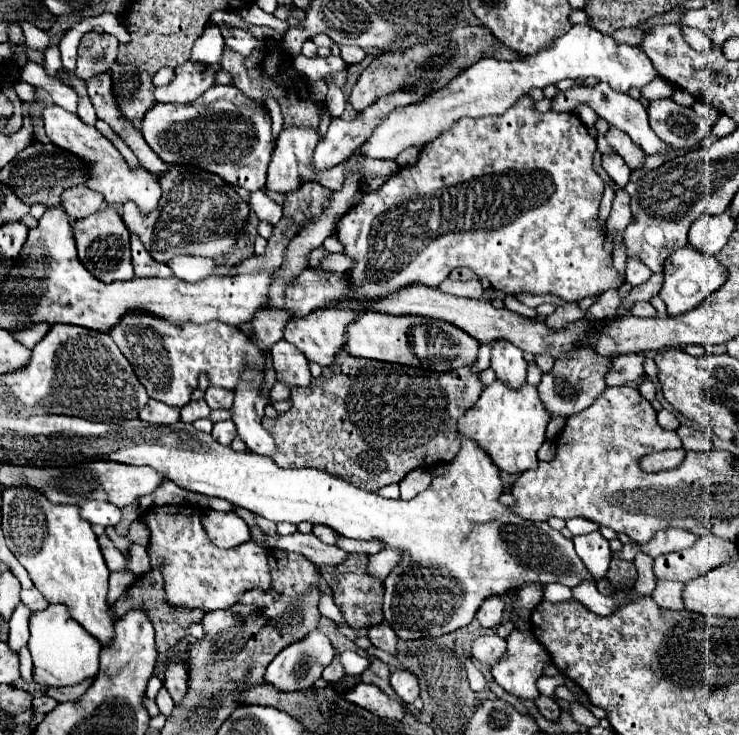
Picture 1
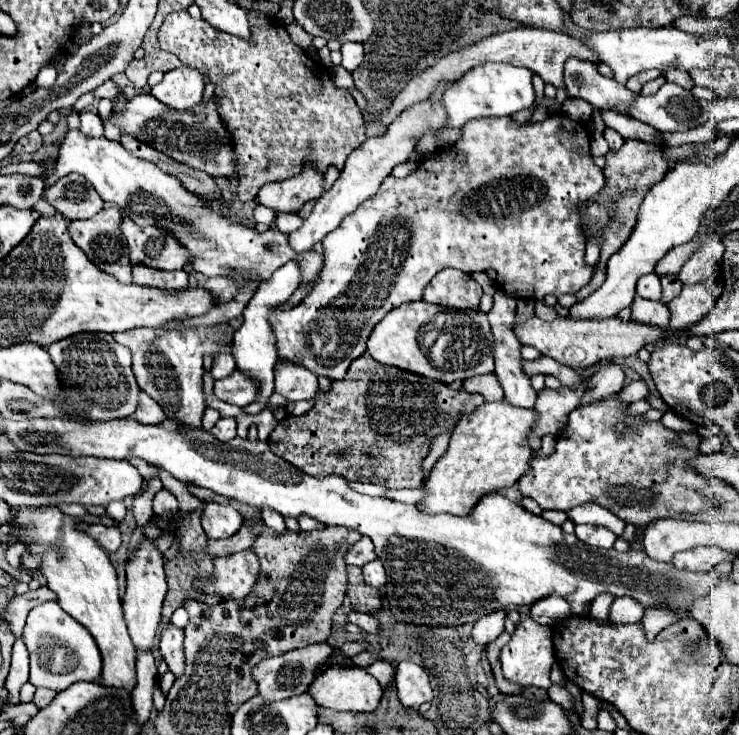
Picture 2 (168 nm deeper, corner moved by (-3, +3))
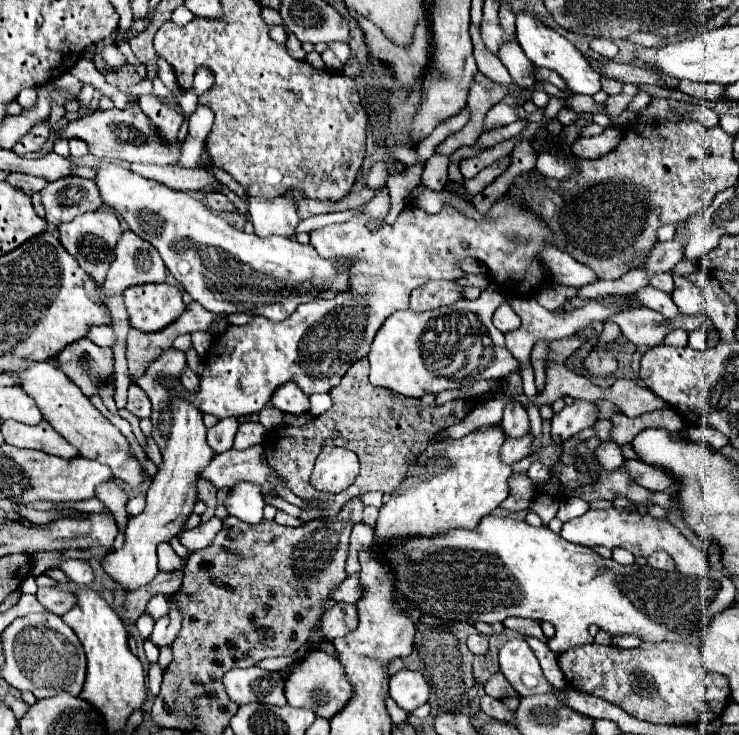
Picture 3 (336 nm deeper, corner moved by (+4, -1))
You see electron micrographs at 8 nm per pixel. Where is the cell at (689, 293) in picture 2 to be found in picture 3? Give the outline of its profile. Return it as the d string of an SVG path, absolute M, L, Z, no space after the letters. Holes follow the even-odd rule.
M673 330L673 332L669 332L665 336L665 344L667 346L677 346L677 348L687 346L687 332L685 330Z

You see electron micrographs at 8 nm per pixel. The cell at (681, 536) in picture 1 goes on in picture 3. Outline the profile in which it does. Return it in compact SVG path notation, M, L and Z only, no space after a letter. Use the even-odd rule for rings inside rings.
M655 552L647 558L647 564L651 568L657 568L657 570L675 570L675 564L673 564L673 558L667 554L667 552Z

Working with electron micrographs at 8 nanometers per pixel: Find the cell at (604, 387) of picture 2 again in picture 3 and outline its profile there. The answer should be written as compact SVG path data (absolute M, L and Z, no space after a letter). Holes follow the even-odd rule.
M575 400L571 406L565 406L559 414L551 418L551 438L553 442L563 444L573 434L593 426L595 420L597 420L597 406L587 400Z

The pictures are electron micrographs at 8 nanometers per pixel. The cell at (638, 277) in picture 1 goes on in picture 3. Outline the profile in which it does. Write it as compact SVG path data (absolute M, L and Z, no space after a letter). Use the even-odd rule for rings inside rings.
M645 286L645 288L641 288L637 292L637 298L641 300L643 306L661 312L665 318L677 318L679 316L677 306L675 306L675 302L671 300L671 296L667 292L661 292L661 290L655 290L651 286Z

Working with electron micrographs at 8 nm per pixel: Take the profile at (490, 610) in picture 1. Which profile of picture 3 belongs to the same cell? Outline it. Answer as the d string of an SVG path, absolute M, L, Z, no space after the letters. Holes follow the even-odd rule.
M471 634L467 638L467 646L473 654L487 654L487 648L489 648L489 642L483 634Z

